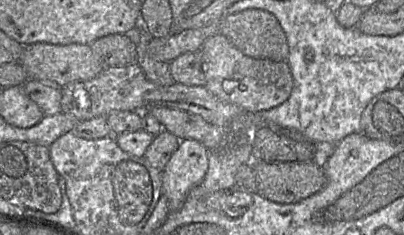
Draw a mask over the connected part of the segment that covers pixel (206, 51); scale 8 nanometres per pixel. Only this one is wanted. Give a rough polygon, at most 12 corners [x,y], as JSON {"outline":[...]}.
{"outline":[[223,34],[199,52],[205,87],[247,112],[291,94],[285,61],[247,56]]}

